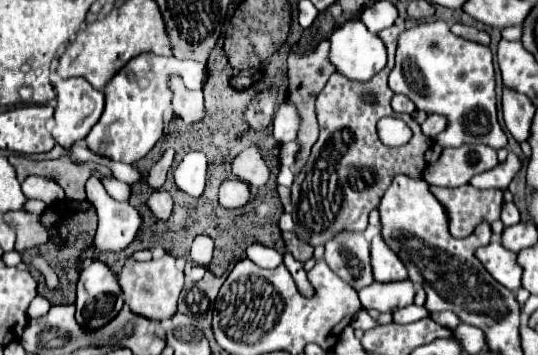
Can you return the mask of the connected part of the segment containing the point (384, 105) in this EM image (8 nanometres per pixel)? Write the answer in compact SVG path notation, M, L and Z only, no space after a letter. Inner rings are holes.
M393 25L377 35L381 35L381 39L385 41L385 49L387 49L387 65L385 69L381 69L371 81L367 83L356 83L343 75L335 72L329 78L325 89L319 93L317 97L317 121L321 127L321 135L317 139L317 143L311 149L311 155L307 159L307 163L303 165L303 169L295 175L295 181L291 185L291 199L293 199L293 219L295 219L295 235L309 243L311 247L319 247L325 245L329 239L335 239L341 231L365 231L367 227L367 215L371 209L375 209L383 197L383 193L387 191L387 187L391 185L393 177L399 173L405 173L409 177L421 179L421 173L425 169L425 151L431 147L431 139L423 135L419 123L411 117L411 115L403 115L403 113L395 113L391 109L391 97L393 91L389 91L388 76L391 67L393 67L393 57L395 57L395 47L397 47L397 35L399 35L399 27ZM365 95L373 95L375 101L365 101ZM381 117L399 117L403 119L409 129L413 131L413 137L409 139L407 145L403 147L387 147L381 143L379 135L377 135L377 121Z

